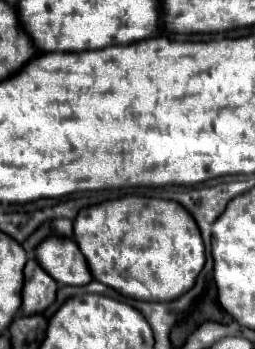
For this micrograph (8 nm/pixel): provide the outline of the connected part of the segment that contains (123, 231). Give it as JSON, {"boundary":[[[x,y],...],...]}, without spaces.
{"boundary":[[[126,196],[78,212],[74,234],[94,280],[148,302],[170,302],[186,294],[206,264],[202,236],[190,212],[174,200]]]}

